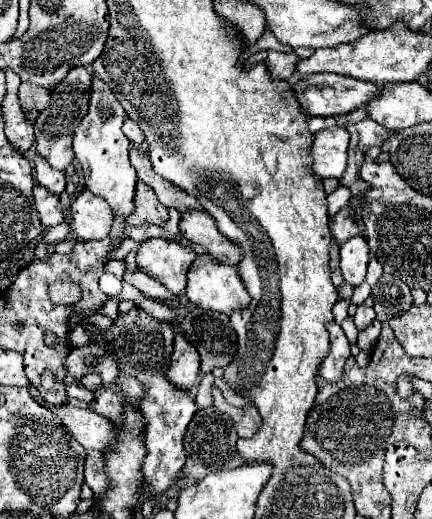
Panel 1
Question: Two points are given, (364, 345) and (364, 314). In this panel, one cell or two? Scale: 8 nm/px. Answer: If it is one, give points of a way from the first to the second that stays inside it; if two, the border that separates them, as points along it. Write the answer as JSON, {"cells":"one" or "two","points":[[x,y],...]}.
{"cells":"two","points":[[360,331],[368,329],[370,327],[370,324],[375,319]]}

